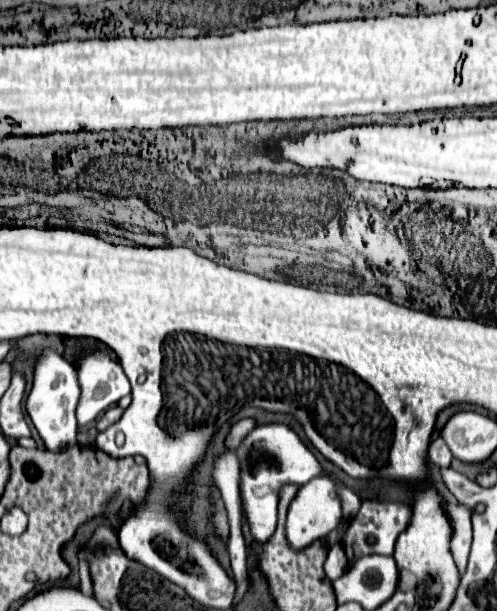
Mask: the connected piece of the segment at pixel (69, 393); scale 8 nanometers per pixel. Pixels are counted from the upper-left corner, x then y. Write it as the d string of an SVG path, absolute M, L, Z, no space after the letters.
M53 348L35 350L35 368L33 368L33 390L27 398L27 412L43 438L47 450L63 450L77 442L77 420L75 406L79 400L79 382L75 368Z

